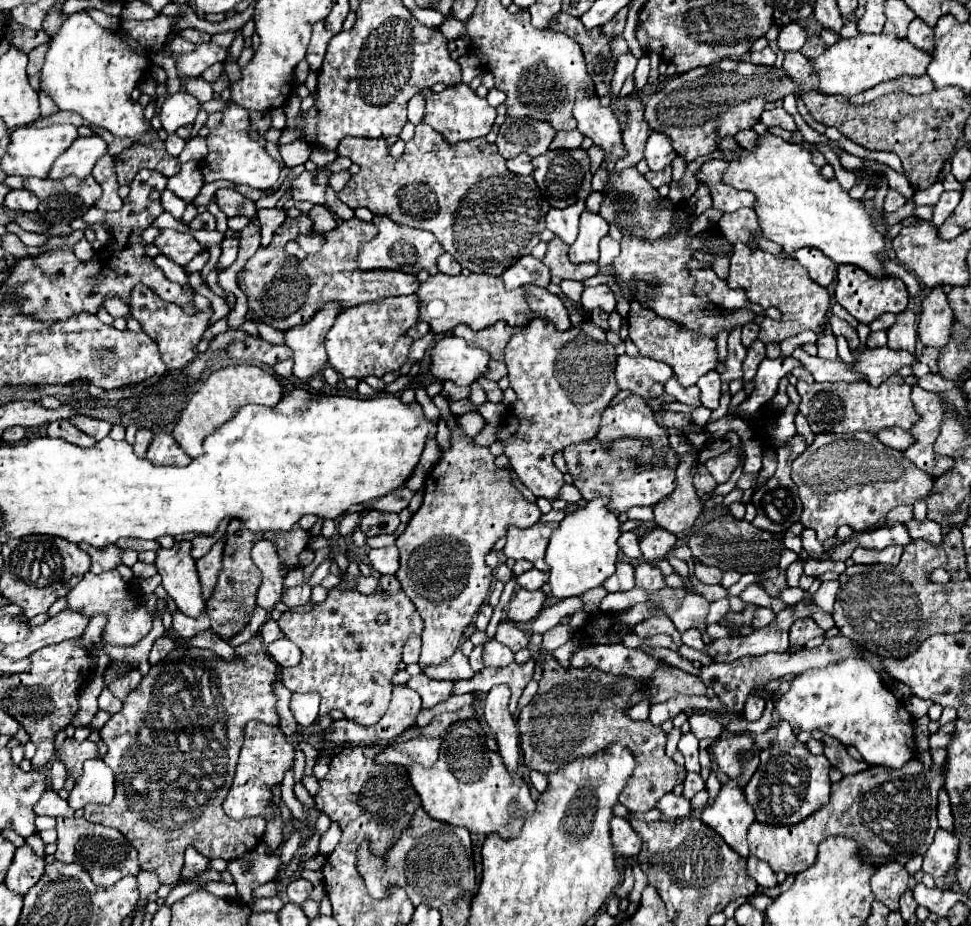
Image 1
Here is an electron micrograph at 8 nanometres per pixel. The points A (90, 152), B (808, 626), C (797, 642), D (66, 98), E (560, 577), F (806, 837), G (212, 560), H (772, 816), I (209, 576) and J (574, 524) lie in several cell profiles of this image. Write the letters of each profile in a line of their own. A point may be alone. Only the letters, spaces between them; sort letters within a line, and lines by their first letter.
A
B C
D
E J
F
G I
H

